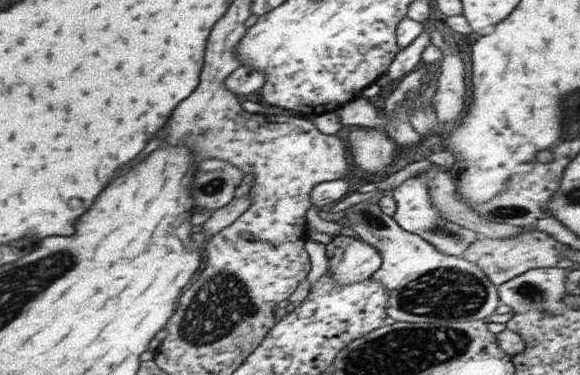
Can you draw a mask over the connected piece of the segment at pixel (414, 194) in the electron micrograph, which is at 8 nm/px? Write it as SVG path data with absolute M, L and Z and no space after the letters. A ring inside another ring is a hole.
M412 177L401 183L391 193L397 202L397 213L393 216L395 220L407 231L420 235L423 239L430 241L430 244L448 255L461 256L473 246L481 237L478 233L471 231L468 227L462 227L458 223L452 223L444 219L431 203L430 190L427 187L427 180Z

